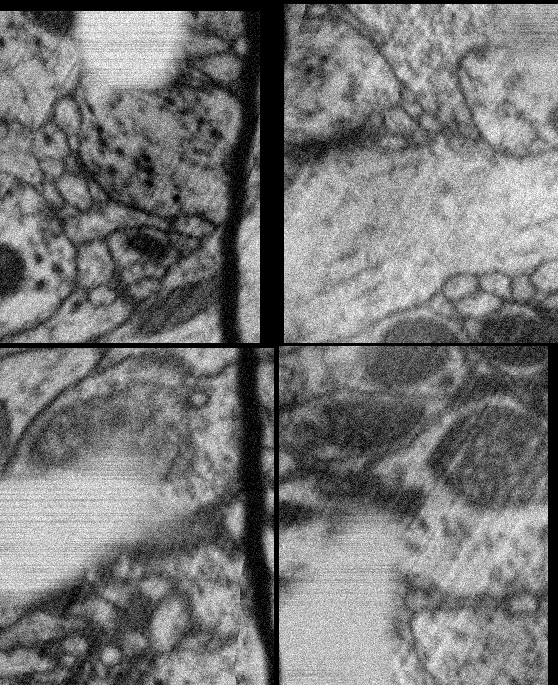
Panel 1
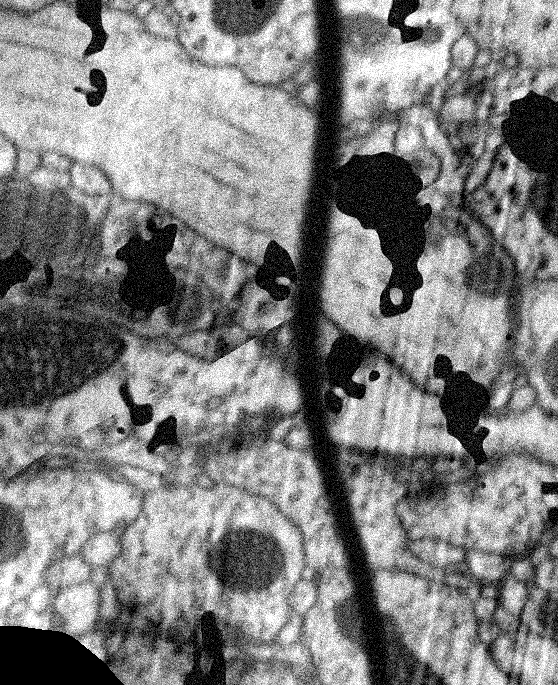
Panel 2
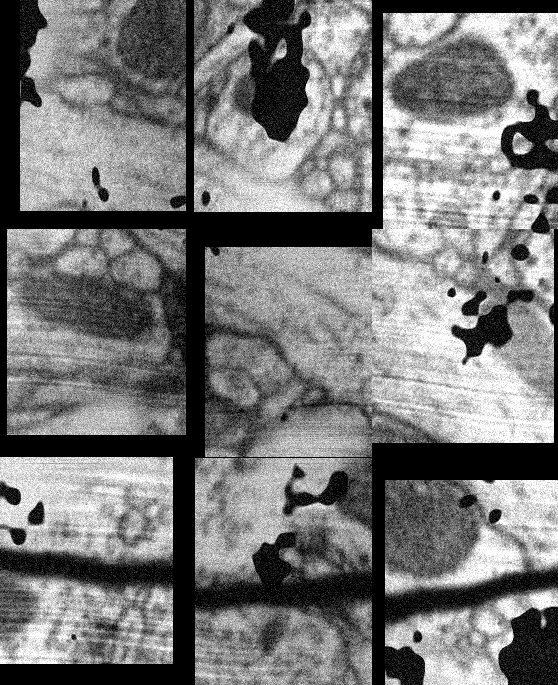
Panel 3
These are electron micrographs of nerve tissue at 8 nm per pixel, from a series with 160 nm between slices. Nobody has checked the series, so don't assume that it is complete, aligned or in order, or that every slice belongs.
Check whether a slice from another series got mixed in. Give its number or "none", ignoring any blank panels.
none

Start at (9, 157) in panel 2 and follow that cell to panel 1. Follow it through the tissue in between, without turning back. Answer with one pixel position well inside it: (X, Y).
(551, 275)

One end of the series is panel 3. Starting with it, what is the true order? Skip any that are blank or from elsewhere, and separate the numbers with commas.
3, 2, 1

